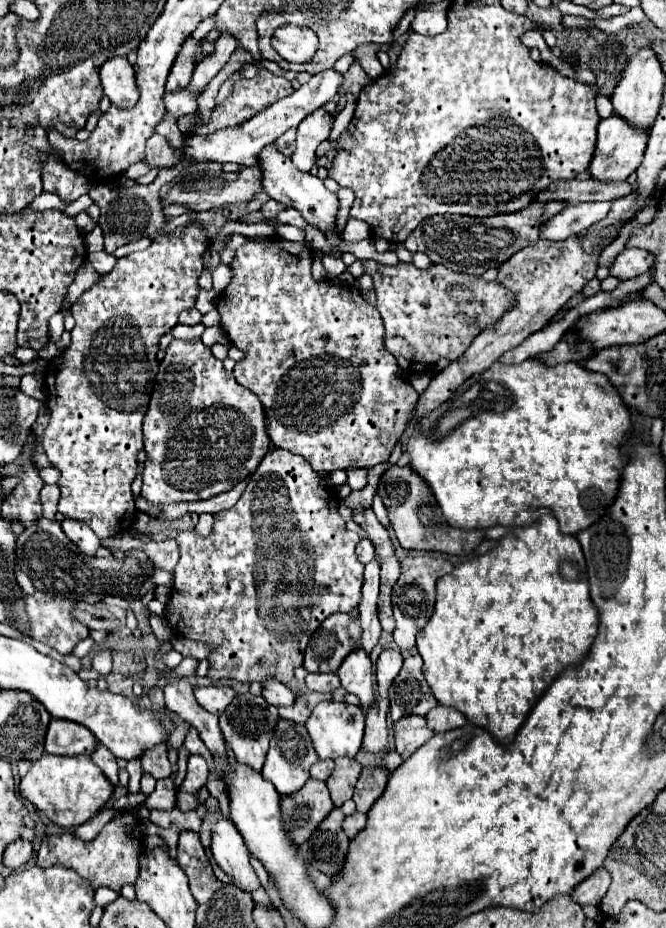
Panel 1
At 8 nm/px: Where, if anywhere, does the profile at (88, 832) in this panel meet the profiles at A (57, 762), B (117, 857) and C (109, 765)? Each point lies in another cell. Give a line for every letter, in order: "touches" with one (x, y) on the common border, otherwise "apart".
A: touches (87, 820)
B: touches (97, 833)
C: apart

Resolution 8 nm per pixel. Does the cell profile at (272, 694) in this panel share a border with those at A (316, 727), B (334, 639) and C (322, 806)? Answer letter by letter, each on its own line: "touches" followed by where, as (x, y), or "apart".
A: apart
B: apart
C: apart

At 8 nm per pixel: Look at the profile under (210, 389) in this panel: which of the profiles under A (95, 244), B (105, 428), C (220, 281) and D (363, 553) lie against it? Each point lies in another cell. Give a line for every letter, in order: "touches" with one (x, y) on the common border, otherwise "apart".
A: apart
B: touches (147, 405)
C: apart
D: apart

